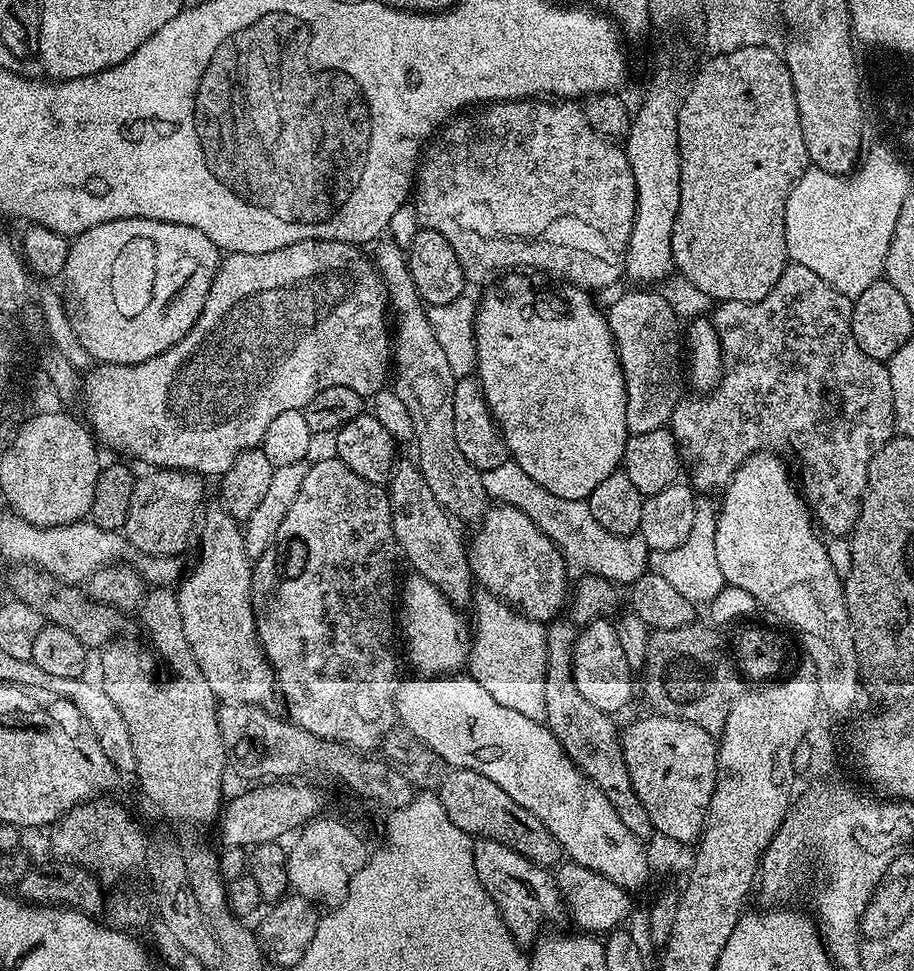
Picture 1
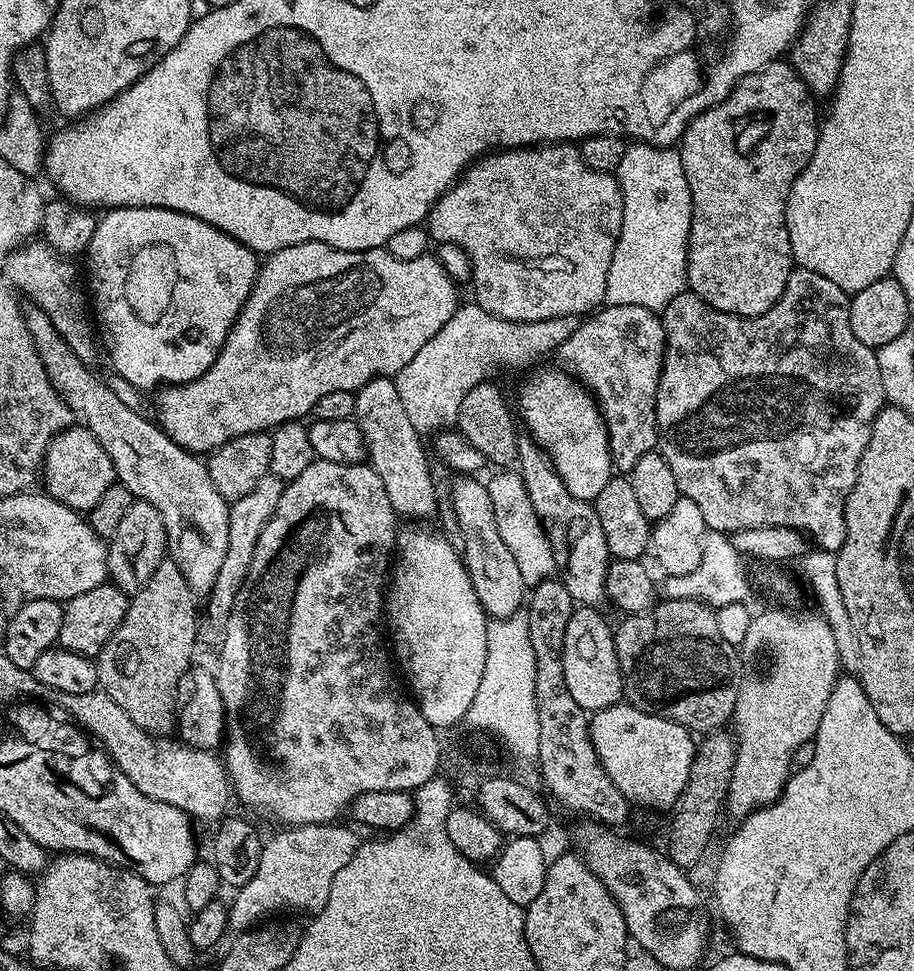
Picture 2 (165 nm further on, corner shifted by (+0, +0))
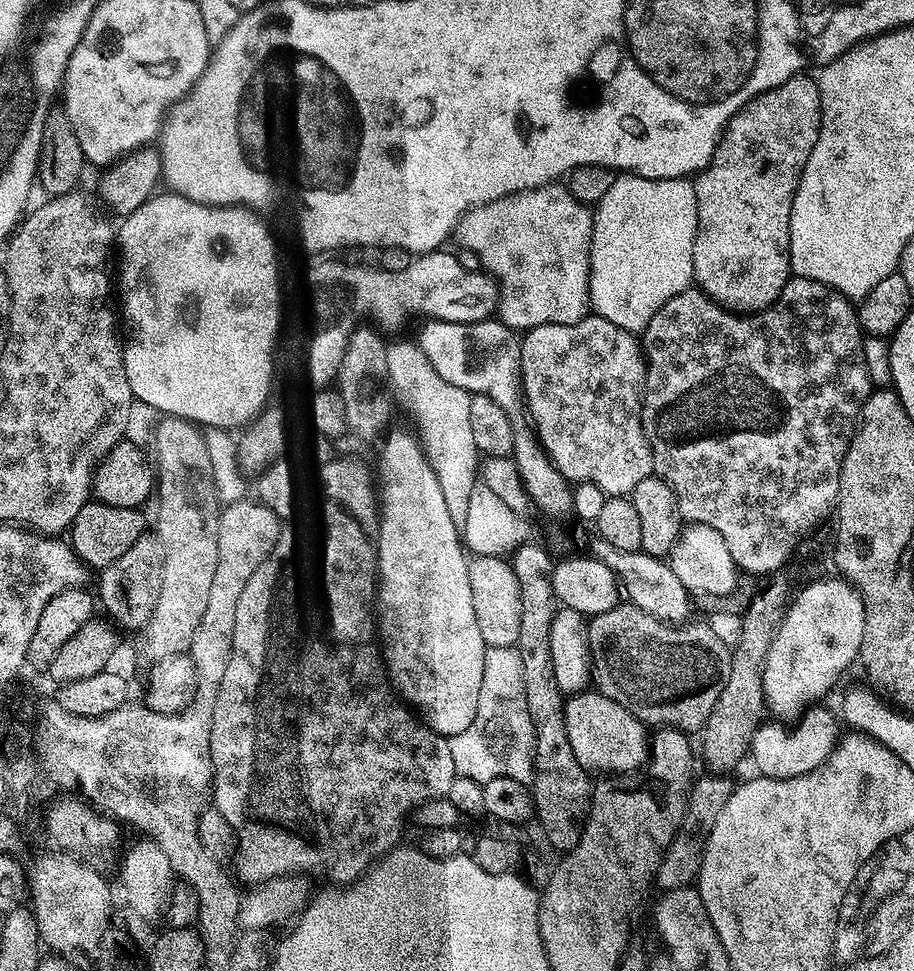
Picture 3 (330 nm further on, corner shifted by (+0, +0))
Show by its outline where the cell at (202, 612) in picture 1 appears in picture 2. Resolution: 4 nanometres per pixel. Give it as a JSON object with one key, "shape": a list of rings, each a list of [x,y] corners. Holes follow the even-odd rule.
{"shape":[[[29,311],[26,319],[38,358],[56,393],[66,402],[73,417],[98,438],[102,450],[110,454],[117,481],[126,485],[135,499],[150,502],[158,514],[171,518],[168,524],[171,559],[182,570],[182,578],[186,578],[193,592],[211,593],[228,549],[230,504],[214,490],[207,463],[175,444],[163,428],[149,417],[147,420],[147,415],[121,403],[111,383],[107,379],[99,380],[84,365],[85,361],[60,337],[43,312]],[[172,516],[176,517],[172,520]]]}

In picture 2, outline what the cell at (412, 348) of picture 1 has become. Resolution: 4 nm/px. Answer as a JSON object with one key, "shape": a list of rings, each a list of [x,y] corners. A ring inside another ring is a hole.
{"shape":[[[460,474],[455,479],[450,507],[454,510],[456,532],[464,543],[462,559],[472,589],[478,594],[478,602],[489,617],[512,616],[521,611],[525,603],[526,585],[522,573],[518,571],[518,562],[514,562],[514,554],[510,554],[506,542],[502,542],[502,534],[498,534],[498,524],[494,522],[494,506],[490,506],[488,485],[481,481],[479,484],[476,481],[479,479],[472,474]]]}

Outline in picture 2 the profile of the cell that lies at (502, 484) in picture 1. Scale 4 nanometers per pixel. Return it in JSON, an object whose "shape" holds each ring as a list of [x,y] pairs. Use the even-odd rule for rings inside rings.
{"shape":[[[500,470],[497,476],[487,477],[490,506],[494,506],[494,522],[498,524],[498,534],[502,534],[502,542],[514,554],[514,562],[518,562],[518,571],[522,573],[525,585],[535,586],[544,580],[553,579],[556,572],[554,550],[548,541],[534,506],[530,502],[530,494],[526,494],[526,486],[522,482],[519,471]]]}

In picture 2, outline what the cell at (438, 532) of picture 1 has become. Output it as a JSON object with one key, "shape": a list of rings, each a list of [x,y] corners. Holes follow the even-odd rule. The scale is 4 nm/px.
{"shape":[[[376,376],[356,393],[356,414],[366,445],[366,456],[372,469],[382,478],[390,506],[394,506],[397,517],[409,516],[412,520],[435,517],[436,484],[432,481],[432,470],[428,466],[428,456],[424,453],[421,433],[410,426],[410,417],[402,406],[402,398],[396,389],[395,379]]]}

